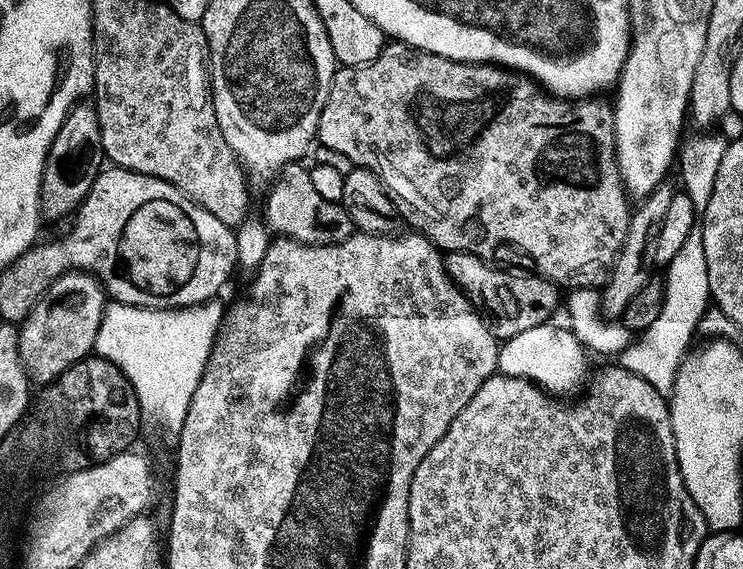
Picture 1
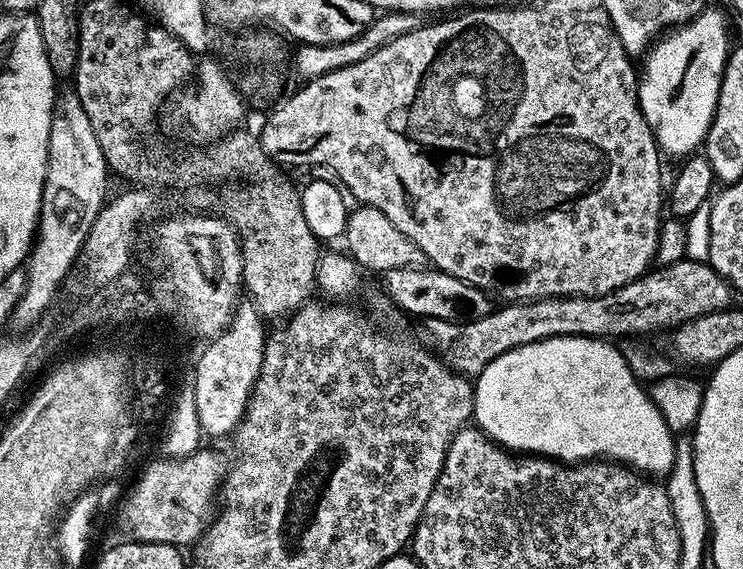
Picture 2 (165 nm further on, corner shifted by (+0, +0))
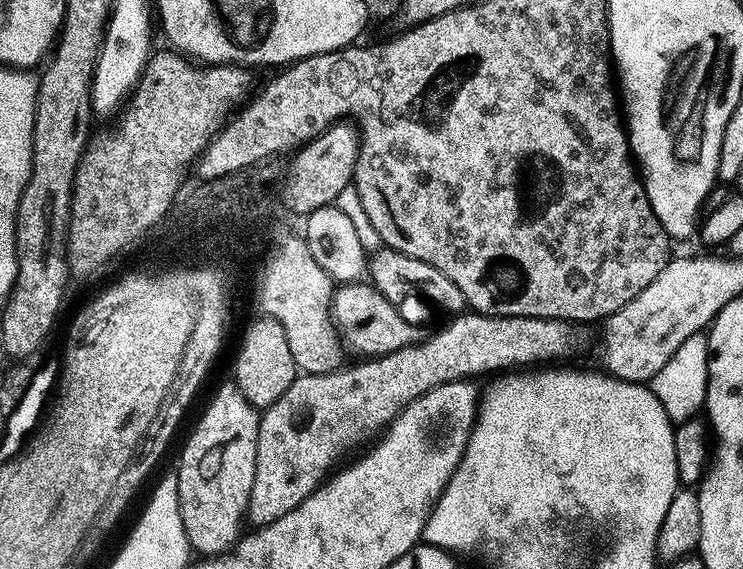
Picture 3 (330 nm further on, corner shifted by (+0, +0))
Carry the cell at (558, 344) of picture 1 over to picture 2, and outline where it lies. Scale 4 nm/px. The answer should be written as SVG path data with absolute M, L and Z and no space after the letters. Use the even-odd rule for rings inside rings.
M555 336L549 340L539 340L538 342L530 342L526 346L518 346L498 358L494 358L494 362L490 362L490 366L486 366L486 370L482 370L480 375L475 377L474 380L472 414L475 427L485 432L493 444L498 444L513 454L531 454L563 462L569 466L577 462L591 462L603 458L609 462L627 466L641 474L647 474L652 478L667 477L671 473L673 462L676 460L674 434L666 426L662 414L658 410L656 403L651 400L645 385L631 372L627 355L623 351L620 353L612 344L615 343L609 342L604 338L593 338L591 336Z

